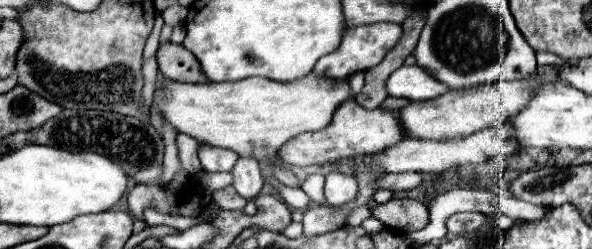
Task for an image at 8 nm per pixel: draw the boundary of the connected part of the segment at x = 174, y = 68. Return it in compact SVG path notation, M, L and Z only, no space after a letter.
M162 44L156 52L158 58L158 68L164 74L164 78L174 80L174 82L190 82L190 84L200 84L200 82L210 82L204 72L200 70L200 62L196 56L186 50L184 46L178 44Z

